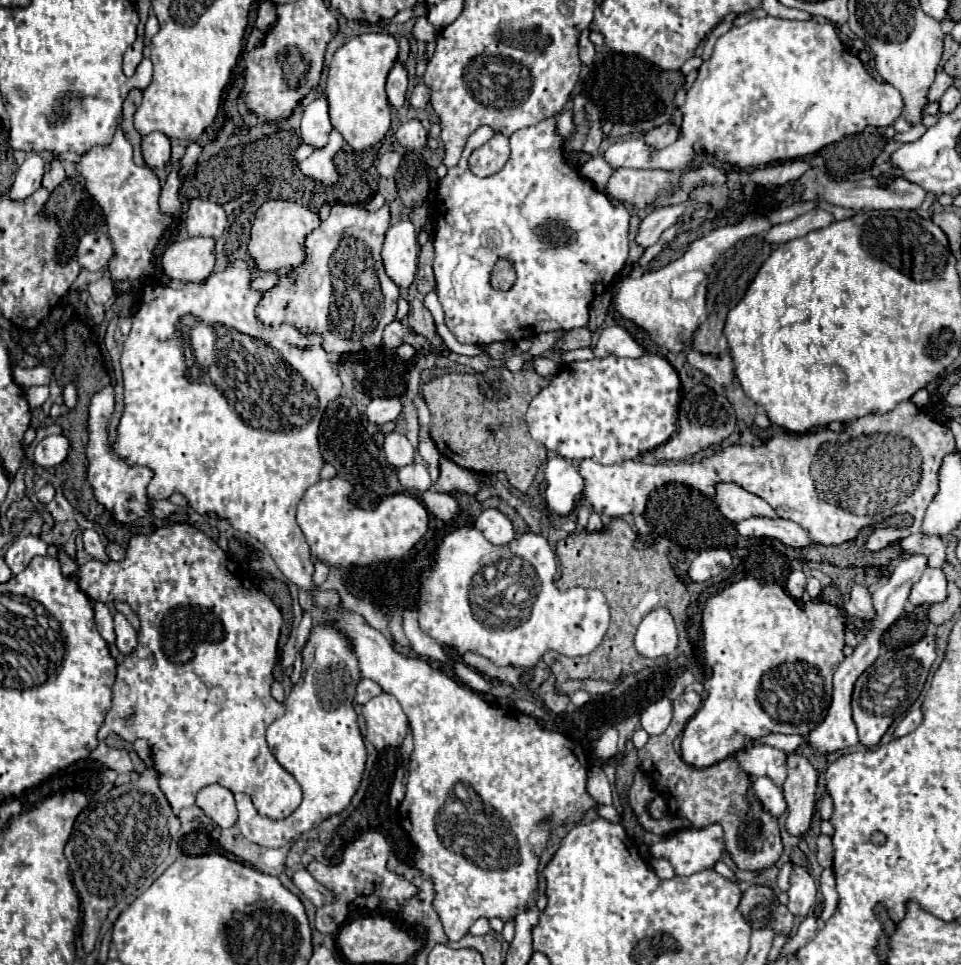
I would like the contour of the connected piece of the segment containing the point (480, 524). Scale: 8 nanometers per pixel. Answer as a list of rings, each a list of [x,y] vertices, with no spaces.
[[[484,510],[476,520],[476,528],[496,546],[506,546],[512,538],[516,538],[512,522],[500,510]]]

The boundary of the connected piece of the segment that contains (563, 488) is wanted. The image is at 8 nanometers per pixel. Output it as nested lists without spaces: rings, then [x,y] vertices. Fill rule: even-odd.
[[[550,458],[544,466],[544,476],[548,482],[543,498],[546,506],[566,516],[575,507],[575,501],[584,490],[584,480],[580,480],[578,466],[568,462],[566,458]]]

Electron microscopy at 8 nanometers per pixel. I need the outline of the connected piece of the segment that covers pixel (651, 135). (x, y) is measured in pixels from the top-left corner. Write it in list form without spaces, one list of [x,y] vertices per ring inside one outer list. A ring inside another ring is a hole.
[[[666,122],[666,124],[650,130],[644,140],[646,140],[646,144],[650,144],[650,146],[664,148],[664,146],[672,144],[672,142],[678,138],[678,132],[680,132],[680,128],[678,128],[674,122]]]

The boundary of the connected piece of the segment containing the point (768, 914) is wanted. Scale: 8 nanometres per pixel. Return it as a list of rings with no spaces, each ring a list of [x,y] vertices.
[[[764,886],[748,888],[742,894],[738,910],[752,928],[772,928],[788,934],[794,924],[794,914],[790,914],[790,910],[778,902],[772,890]]]

